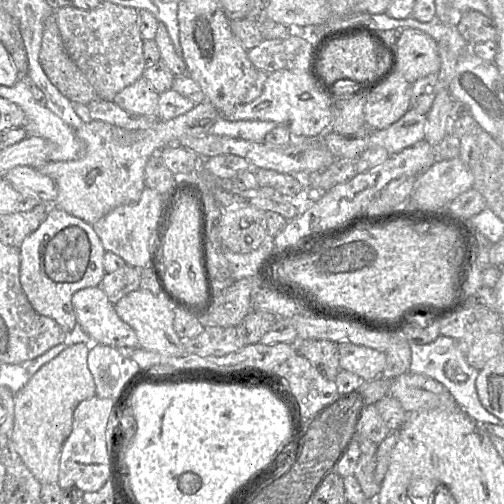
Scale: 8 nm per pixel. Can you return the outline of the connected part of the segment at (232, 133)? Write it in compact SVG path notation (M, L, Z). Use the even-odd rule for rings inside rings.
M220 117L216 121L216 123L209 129L208 133L263 143L266 134L277 126L278 124L272 121L228 121L225 118Z

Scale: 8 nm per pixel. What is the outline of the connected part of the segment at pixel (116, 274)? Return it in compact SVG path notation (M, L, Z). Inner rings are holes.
M128 264L117 270L105 273L99 286L109 301L115 304L122 296L139 288L140 269Z

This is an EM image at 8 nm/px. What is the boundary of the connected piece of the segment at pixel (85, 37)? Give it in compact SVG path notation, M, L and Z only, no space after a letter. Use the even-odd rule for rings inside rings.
M100 1L92 10L62 7L55 10L55 16L68 55L86 76L99 99L113 101L119 91L143 76L146 64L139 10Z

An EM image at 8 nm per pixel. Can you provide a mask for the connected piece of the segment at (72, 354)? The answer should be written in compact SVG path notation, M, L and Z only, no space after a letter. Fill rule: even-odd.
M91 344L68 346L15 394L12 440L24 464L42 485L58 482L61 451L72 431L74 410L81 401L96 395L95 382L87 365Z

